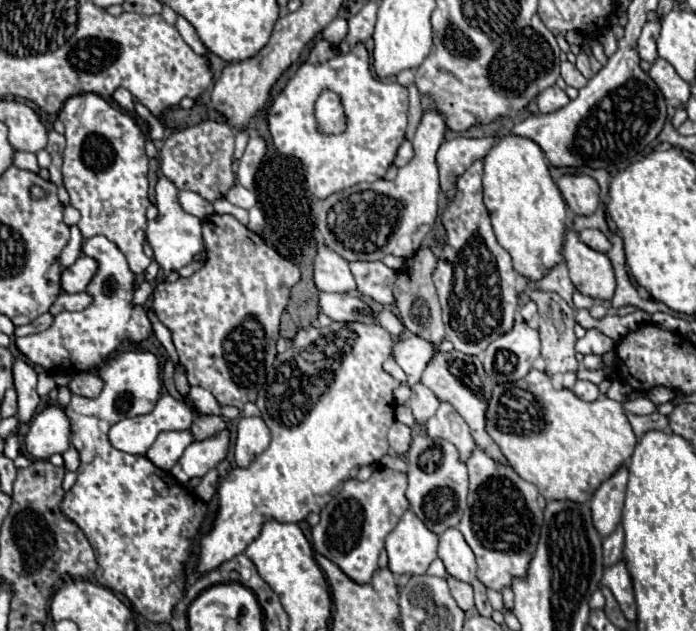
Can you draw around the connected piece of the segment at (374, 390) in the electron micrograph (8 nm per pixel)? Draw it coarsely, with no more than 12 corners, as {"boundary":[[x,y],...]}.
{"boundary":[[298,329],[256,401],[272,443],[218,487],[200,573],[388,453],[392,337]]}

